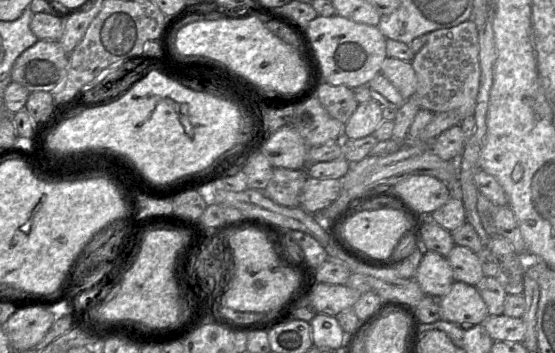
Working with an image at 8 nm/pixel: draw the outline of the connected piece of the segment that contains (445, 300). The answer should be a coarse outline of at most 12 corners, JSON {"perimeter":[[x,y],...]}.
{"perimeter":[[455,281],[438,300],[442,320],[482,324],[487,306],[475,286]]}

